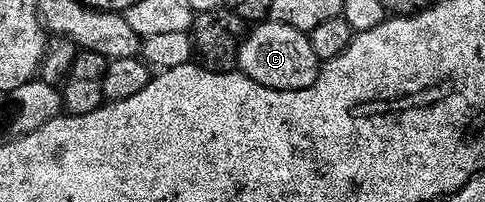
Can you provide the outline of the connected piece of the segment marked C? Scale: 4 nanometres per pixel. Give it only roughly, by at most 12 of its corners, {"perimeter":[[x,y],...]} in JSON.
{"perimeter":[[270,21],[239,46],[238,70],[308,91],[321,61],[308,32]]}

